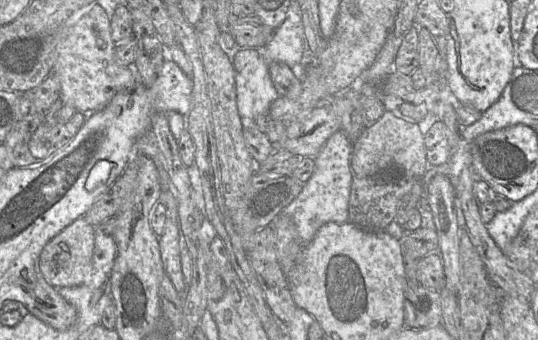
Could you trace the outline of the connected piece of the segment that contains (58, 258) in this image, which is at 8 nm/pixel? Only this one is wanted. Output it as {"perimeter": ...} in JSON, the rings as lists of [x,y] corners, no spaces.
{"perimeter":[[[81,217],[54,236],[42,249],[39,270],[53,287],[73,287],[84,283],[91,272],[91,261],[95,242],[94,226]]]}

